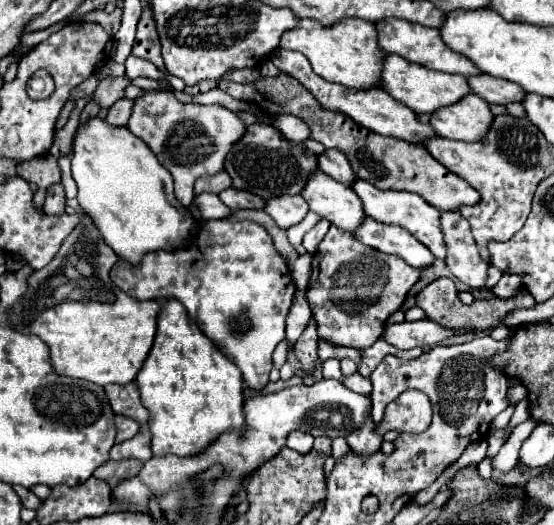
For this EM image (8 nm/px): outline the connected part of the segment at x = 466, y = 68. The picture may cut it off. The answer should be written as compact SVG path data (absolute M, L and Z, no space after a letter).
M382 19L380 23L374 23L374 25L376 25L376 31L378 31L378 45L386 53L398 53L398 55L402 55L404 59L408 59L412 63L424 65L428 69L444 71L444 73L460 73L464 77L480 73L480 69L476 69L476 65L470 63L470 59L466 59L458 53L452 53L444 45L444 41L440 39L438 29L424 27L424 25L418 25L418 23L408 23L404 19Z

